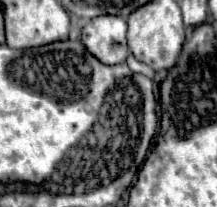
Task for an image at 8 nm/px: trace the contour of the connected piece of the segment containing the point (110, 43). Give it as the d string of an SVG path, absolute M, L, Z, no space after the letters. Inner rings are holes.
M96 16L84 26L82 42L100 62L120 64L128 56L126 20L122 16Z

